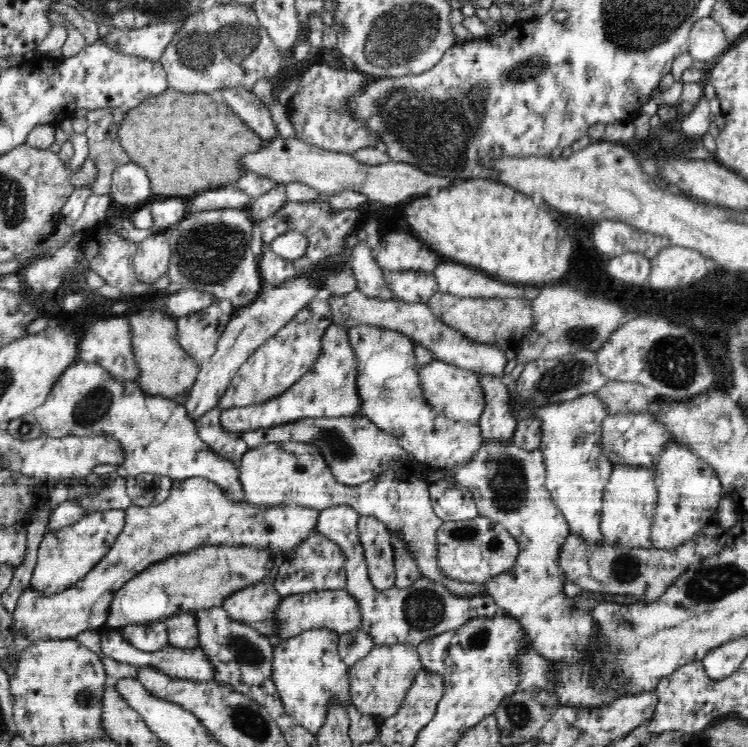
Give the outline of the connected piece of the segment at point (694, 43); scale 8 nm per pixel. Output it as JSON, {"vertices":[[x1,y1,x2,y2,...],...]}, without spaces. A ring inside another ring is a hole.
{"vertices":[[711,16,694,22,689,32,689,53,693,60,711,65,732,44,723,28]]}

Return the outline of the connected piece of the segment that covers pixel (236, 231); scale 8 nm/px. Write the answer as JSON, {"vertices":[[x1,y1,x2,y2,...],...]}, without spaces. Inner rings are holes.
{"vertices":[[225,208,188,213,183,219,167,231,170,243,168,272,173,288,204,291,214,295,216,303,230,301,234,310,249,305,265,287,259,274,258,257,252,254,252,228,254,220,247,209]]}

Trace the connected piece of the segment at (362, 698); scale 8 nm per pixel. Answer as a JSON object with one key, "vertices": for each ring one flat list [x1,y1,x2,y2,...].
{"vertices":[[407,644,376,646,358,660,349,675,350,702,358,711,372,715,379,721,394,716,402,706,416,675,423,669,417,647]]}

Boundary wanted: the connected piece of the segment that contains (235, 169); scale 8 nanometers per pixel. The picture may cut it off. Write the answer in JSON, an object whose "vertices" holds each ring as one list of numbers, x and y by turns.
{"vertices":[[167,88,160,94,145,98,142,104,125,113,118,130,119,143,128,153,130,161,139,164,147,172,154,197,183,197,200,194,198,190,210,190,218,186,226,186,236,182,246,174,241,166,241,158,248,153,261,149,264,140,258,138,206,138,206,130,214,130,212,126,228,126,228,116,196,116,204,114,204,94,180,93]]}

